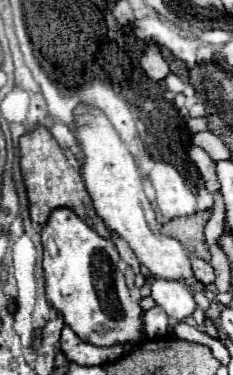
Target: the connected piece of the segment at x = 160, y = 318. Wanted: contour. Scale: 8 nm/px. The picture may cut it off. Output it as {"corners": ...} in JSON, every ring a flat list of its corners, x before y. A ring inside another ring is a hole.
{"corners":[[161,307,145,313,145,333,149,339,163,339,167,335,167,313]]}

